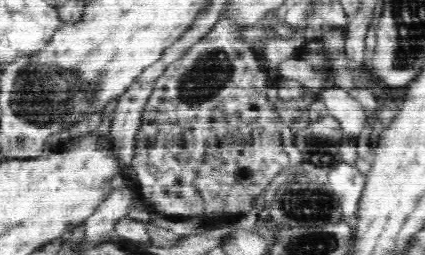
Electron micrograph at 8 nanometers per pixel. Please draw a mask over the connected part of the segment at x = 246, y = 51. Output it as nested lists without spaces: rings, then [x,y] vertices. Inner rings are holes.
[[[218,20],[218,23],[210,30],[210,33],[195,43],[182,58],[176,59],[171,65],[156,79],[152,89],[152,94],[142,109],[140,115],[140,126],[137,127],[136,138],[132,143],[132,163],[128,167],[136,191],[142,198],[144,204],[152,206],[155,213],[164,216],[187,216],[188,218],[199,217],[203,223],[217,224],[220,217],[228,214],[242,214],[254,209],[254,201],[258,197],[264,197],[266,189],[270,183],[290,165],[290,157],[284,150],[282,144],[281,127],[283,122],[279,116],[274,103],[268,99],[268,89],[270,85],[275,85],[275,81],[268,77],[270,71],[260,67],[260,57],[252,50],[250,44],[244,43],[236,36],[236,24],[228,24],[226,20]]]

